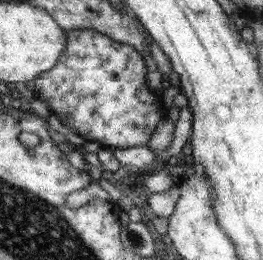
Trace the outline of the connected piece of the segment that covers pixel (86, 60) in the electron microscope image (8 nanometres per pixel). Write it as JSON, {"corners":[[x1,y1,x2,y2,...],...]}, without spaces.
{"corners":[[89,28,65,31,65,35,68,37,68,46,62,51,58,64,32,81,35,96,46,102,52,114,63,124,67,124,76,134,88,141,99,142,104,147,147,146,158,122,168,119,168,106,162,101,162,97,149,87,149,71,143,56,133,45,122,44,105,33]]}

